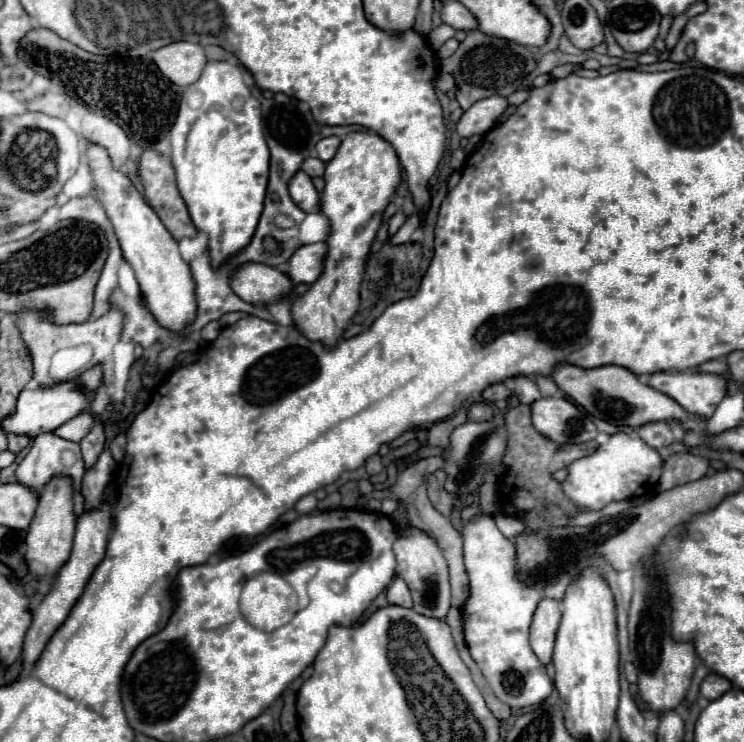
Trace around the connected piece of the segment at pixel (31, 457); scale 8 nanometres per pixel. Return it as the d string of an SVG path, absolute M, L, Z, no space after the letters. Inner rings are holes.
M53 433L37 435L33 439L33 449L17 467L17 481L39 493L43 489L43 483L55 475L71 475L71 479L75 479L75 491L81 491L85 463L79 453L79 443L65 441ZM67 451L69 461L65 457Z

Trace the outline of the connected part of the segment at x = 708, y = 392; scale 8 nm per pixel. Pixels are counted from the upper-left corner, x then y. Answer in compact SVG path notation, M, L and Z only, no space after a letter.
M653 373L649 385L675 399L689 415L709 419L727 395L721 375L711 373Z

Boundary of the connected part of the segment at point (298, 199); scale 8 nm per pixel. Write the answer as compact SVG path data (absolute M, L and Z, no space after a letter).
M299 171L291 183L289 183L289 193L293 203L303 209L305 213L317 213L319 211L319 193L311 181L311 177L303 171Z

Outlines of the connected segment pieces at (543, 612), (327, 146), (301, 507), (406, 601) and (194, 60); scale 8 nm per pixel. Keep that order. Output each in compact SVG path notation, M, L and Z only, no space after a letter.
M547 597L541 599L531 623L531 647L543 665L547 665L553 657L559 621L561 621L561 601Z
M325 137L325 139L321 139L321 141L317 143L317 157L319 157L323 163L331 161L331 159L335 157L335 151L339 149L339 143L341 143L339 137Z
M311 493L311 495L305 495L303 499L297 501L295 511L299 511L299 513L311 513L315 507L317 507L317 497Z
M395 577L391 585L387 587L387 601L391 605L401 605L401 607L411 607L411 593L407 583L403 583L401 577Z
M177 41L157 49L153 61L159 71L179 87L195 83L207 63L203 47L189 41Z

